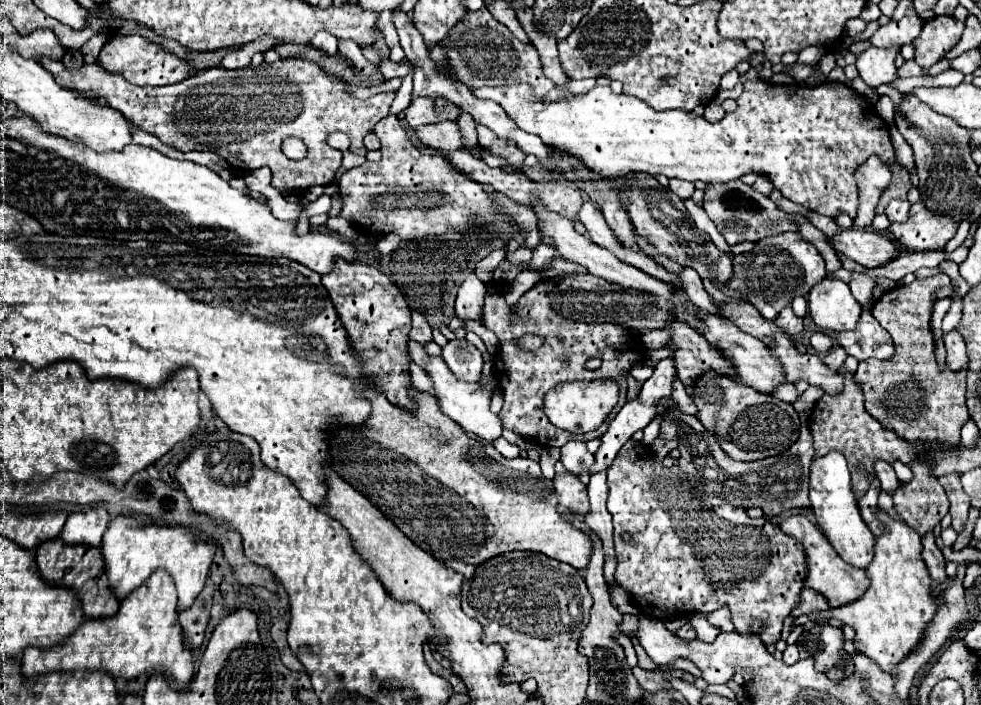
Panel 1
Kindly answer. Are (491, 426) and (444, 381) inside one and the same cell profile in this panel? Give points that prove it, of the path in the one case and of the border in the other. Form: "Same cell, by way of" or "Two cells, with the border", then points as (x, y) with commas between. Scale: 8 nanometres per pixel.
Same cell, by way of (468, 405)

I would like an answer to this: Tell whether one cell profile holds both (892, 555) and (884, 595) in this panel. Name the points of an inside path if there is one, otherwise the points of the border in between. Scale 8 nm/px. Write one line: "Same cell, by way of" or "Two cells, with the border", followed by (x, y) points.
Same cell, by way of (889, 562), (881, 570)

